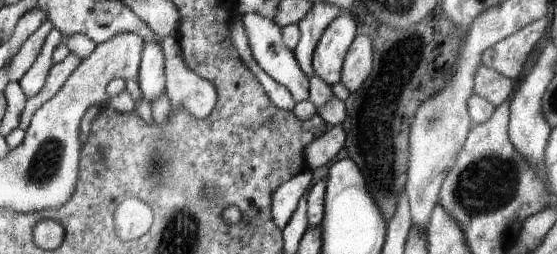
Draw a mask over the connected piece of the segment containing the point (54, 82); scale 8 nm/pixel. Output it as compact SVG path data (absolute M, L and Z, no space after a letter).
M69 53L68 57L59 64L53 64L48 72L44 87L33 98L26 100L19 123L20 128L25 132L27 131L35 111L38 111L38 108L41 108L46 101L58 93L59 89L62 89L66 80L73 74L81 61L77 55Z

